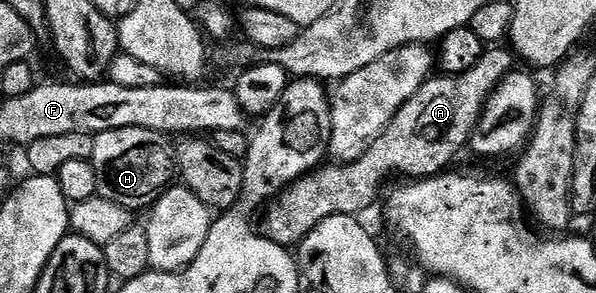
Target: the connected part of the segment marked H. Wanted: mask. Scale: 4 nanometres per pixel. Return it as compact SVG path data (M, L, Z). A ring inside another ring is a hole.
M114 128L95 135L90 161L97 174L97 195L133 212L151 207L178 178L175 145L169 135L150 128Z

